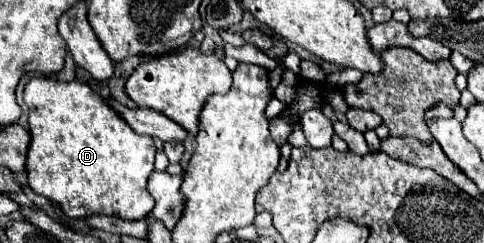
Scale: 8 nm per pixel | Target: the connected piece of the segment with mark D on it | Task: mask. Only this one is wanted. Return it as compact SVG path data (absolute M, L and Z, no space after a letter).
M32 78L24 90L24 102L30 108L30 148L28 182L36 194L42 194L62 206L70 218L90 214L108 214L124 220L142 220L154 208L154 198L146 190L146 180L154 170L154 142L150 136L136 134L110 104L84 82L62 82L54 78Z

